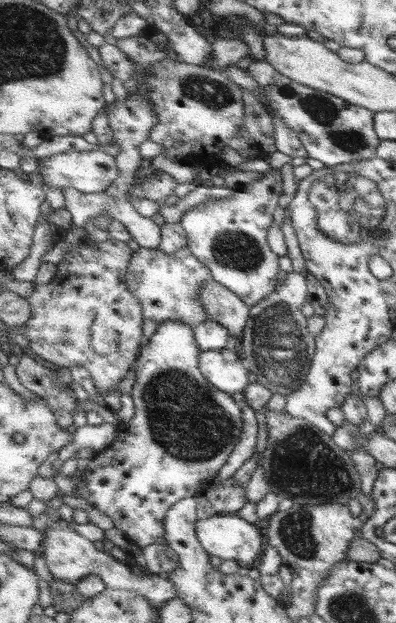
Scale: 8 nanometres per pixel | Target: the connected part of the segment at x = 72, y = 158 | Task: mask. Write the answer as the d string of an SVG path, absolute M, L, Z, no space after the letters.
M73 151L46 157L42 160L40 174L43 182L55 188L77 188L83 192L105 192L121 176L117 157L107 151Z

